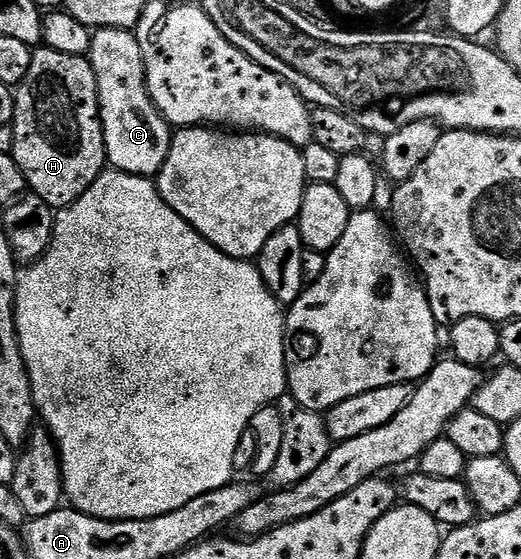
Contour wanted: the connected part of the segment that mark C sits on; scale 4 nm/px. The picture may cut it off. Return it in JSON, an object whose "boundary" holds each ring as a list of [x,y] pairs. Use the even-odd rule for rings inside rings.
{"boundary":[[[127,28],[95,29],[90,59],[100,99],[100,121],[104,127],[107,163],[118,172],[155,177],[166,162],[174,132],[148,93],[144,59],[135,31]]]}

